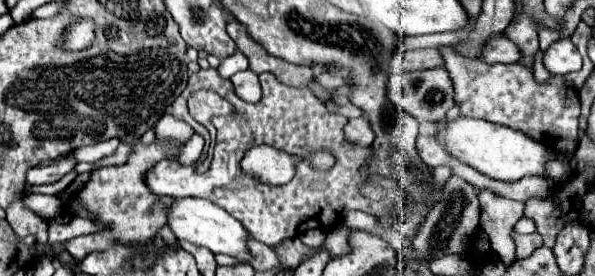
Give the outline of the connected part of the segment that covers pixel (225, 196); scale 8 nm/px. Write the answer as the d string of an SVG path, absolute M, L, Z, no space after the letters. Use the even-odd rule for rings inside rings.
M215 68L199 70L197 74L191 74L187 88L175 100L171 114L183 122L187 122L191 116L187 108L187 101L191 92L195 90L213 90L227 98L237 110L237 116L221 116L213 118L213 126L217 128L215 143L215 158L211 162L209 172L195 174L195 164L183 166L177 162L161 160L149 174L147 174L147 186L161 196L175 196L175 198L205 198L213 204L227 210L231 216L239 218L239 222L251 232L251 236L257 242L263 242L267 246L277 246L279 242L287 238L299 236L309 224L315 228L327 228L329 224L337 224L343 210L361 210L367 214L383 214L389 204L381 202L369 202L363 198L357 190L359 180L363 180L363 164L371 156L371 148L361 148L353 142L349 142L343 134L343 126L349 122L347 116L329 112L319 98L311 94L311 90L297 90L287 88L285 84L279 84L275 76L263 74L261 76L263 86L263 98L257 104L247 104L241 98L237 98L231 80L225 80L219 76ZM257 144L267 144L277 150L283 150L287 154L295 156L307 156L313 148L329 148L337 162L327 172L313 170L307 162L295 164L295 176L291 182L283 186L267 186L259 184L257 178L247 176L241 170L241 160L245 152Z

